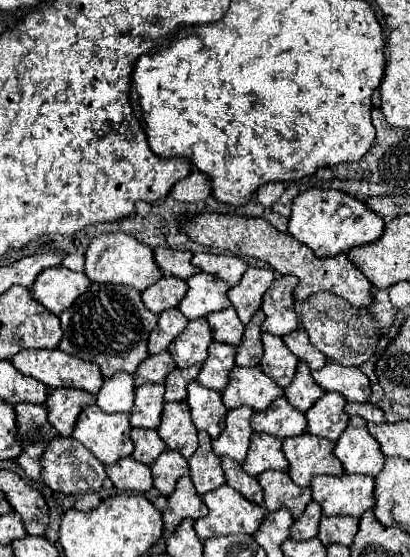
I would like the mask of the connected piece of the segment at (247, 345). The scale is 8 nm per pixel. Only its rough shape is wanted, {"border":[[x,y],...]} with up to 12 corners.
{"border":[[259,310],[245,326],[237,348],[237,366],[257,366],[261,362],[261,324]]}

